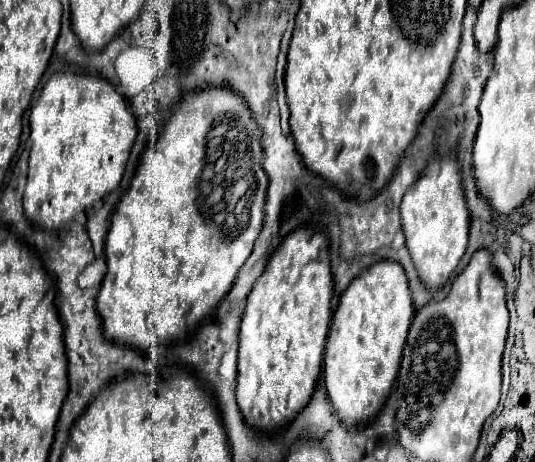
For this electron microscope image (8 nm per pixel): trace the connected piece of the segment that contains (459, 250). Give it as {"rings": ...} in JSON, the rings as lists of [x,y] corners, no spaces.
{"rings":[[[445,155],[429,161],[423,177],[403,197],[401,223],[421,283],[431,289],[441,289],[459,265],[469,235],[469,209],[463,195],[461,169],[455,159]]]}

